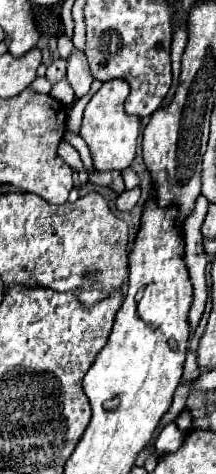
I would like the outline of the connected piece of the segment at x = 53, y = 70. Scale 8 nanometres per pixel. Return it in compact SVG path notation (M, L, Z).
M59 58L59 60L55 60L55 62L47 68L47 74L45 74L45 76L47 76L47 80L49 80L51 84L57 84L57 82L65 76L65 70L67 70L67 62Z

